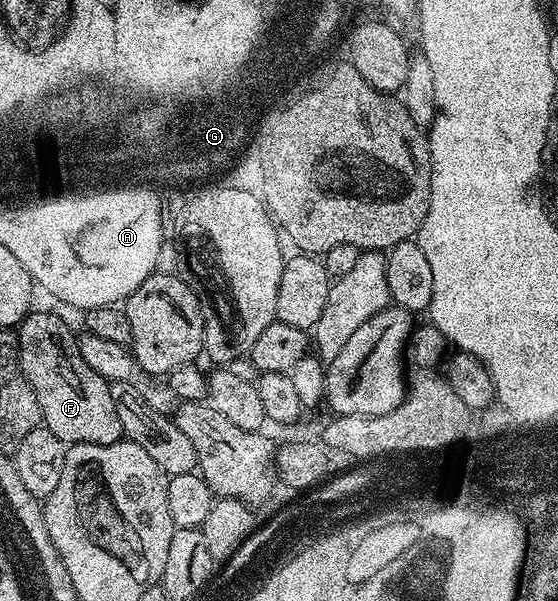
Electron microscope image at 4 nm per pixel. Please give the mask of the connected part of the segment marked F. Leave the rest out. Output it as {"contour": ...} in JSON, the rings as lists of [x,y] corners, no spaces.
{"contour":[[[56,311],[29,312],[18,326],[20,369],[40,404],[43,424],[68,445],[109,445],[124,437],[118,411],[114,411],[112,385],[80,358],[77,334],[64,328]]]}

